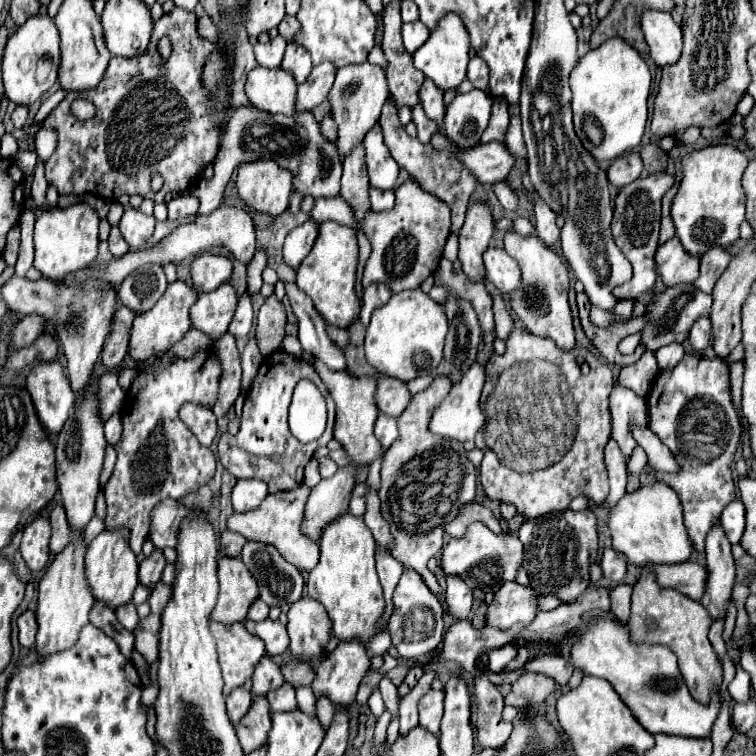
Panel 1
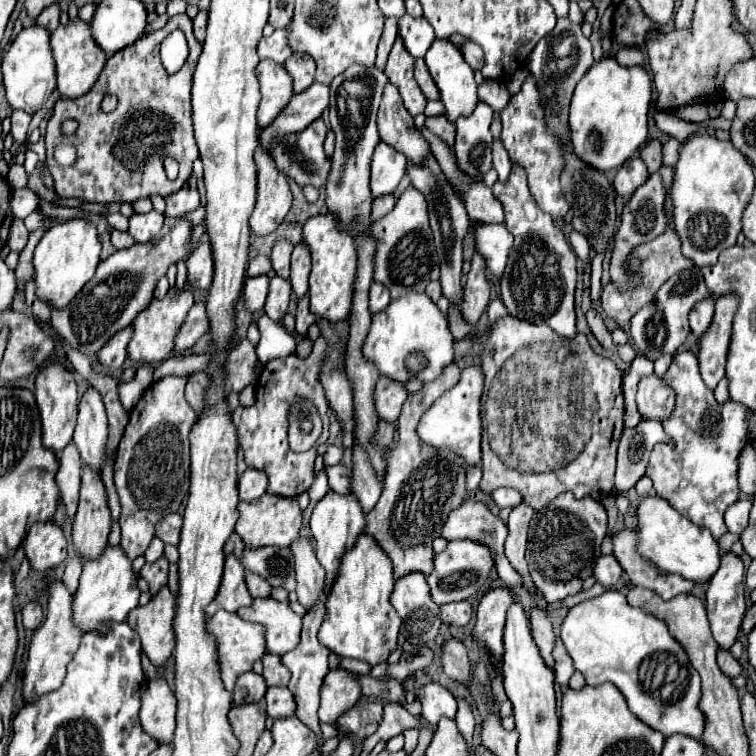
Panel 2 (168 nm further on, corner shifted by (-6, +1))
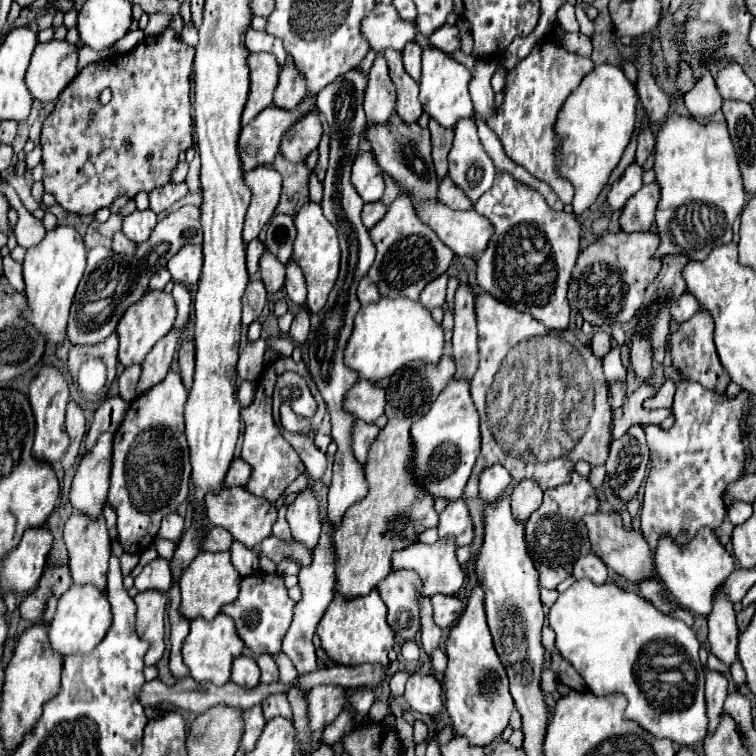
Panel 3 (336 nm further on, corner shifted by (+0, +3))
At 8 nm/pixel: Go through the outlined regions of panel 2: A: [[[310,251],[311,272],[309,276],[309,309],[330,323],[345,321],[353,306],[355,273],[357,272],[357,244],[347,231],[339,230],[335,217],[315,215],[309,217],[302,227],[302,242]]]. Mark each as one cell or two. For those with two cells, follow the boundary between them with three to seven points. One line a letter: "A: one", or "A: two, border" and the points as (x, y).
A: one

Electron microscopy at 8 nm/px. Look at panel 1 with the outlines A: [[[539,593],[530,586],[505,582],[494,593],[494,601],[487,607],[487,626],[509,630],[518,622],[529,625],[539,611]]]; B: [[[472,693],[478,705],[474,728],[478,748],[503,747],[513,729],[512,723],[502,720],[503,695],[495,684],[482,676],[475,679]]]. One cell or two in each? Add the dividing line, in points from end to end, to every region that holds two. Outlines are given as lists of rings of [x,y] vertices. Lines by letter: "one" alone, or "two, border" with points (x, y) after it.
A: one
B: one

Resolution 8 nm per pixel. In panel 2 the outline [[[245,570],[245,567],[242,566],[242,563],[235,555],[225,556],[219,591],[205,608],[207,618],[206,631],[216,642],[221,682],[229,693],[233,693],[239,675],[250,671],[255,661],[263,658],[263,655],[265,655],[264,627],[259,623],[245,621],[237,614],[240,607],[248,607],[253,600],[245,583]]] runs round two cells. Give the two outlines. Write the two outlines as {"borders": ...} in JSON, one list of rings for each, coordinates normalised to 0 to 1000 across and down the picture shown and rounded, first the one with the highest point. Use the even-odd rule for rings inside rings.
{"borders":[[[[306,733],[298,735],[296,754],[286,790],[271,804],[272,817],[280,816],[288,806],[315,810],[317,803],[328,803],[335,791],[324,771],[324,750]]],[[[288,806],[280,816],[274,817],[272,835],[286,849],[286,865],[291,880],[291,896],[299,914],[308,917],[316,893],[331,888],[337,874],[351,866],[351,833],[343,824],[332,824],[317,817],[313,810]]]]}

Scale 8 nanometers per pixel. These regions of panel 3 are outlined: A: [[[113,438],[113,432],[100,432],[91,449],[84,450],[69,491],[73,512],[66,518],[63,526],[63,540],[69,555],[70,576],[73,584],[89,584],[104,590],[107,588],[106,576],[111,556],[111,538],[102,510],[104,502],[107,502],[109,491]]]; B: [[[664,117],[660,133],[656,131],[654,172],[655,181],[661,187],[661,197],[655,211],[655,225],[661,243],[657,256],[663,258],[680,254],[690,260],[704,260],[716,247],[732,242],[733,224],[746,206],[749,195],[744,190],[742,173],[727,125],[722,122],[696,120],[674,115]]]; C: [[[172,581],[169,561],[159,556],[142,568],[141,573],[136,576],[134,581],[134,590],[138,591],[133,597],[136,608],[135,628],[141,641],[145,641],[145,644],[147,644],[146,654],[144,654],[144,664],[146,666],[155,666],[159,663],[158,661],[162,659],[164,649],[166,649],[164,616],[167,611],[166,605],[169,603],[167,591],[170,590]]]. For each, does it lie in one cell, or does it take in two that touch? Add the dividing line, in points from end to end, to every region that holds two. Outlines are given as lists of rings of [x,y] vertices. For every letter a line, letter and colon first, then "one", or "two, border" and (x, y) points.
A: two, border (73, 512), (85, 512), (90, 516), (101, 515)
B: one
C: two, border (138, 592), (154, 589), (166, 594)

